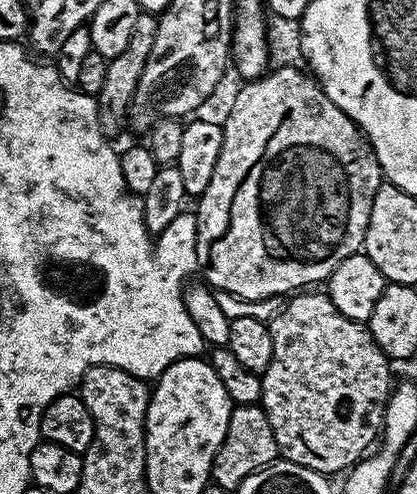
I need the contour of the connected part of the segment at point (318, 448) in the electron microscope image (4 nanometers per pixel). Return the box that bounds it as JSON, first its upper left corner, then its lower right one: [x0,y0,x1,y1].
[261,290,393,474]

